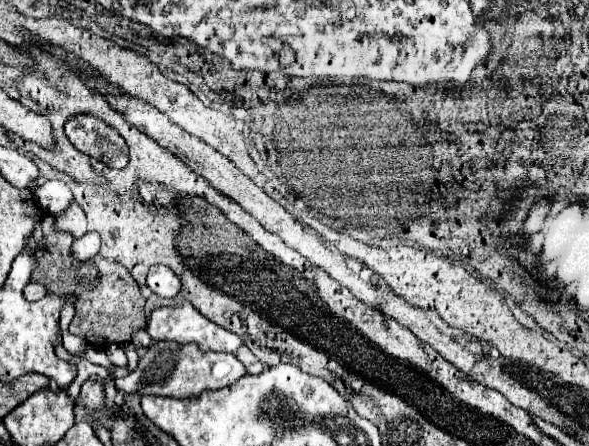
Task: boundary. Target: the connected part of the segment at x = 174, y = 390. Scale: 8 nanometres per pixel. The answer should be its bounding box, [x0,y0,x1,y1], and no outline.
[115,342,245,398]

